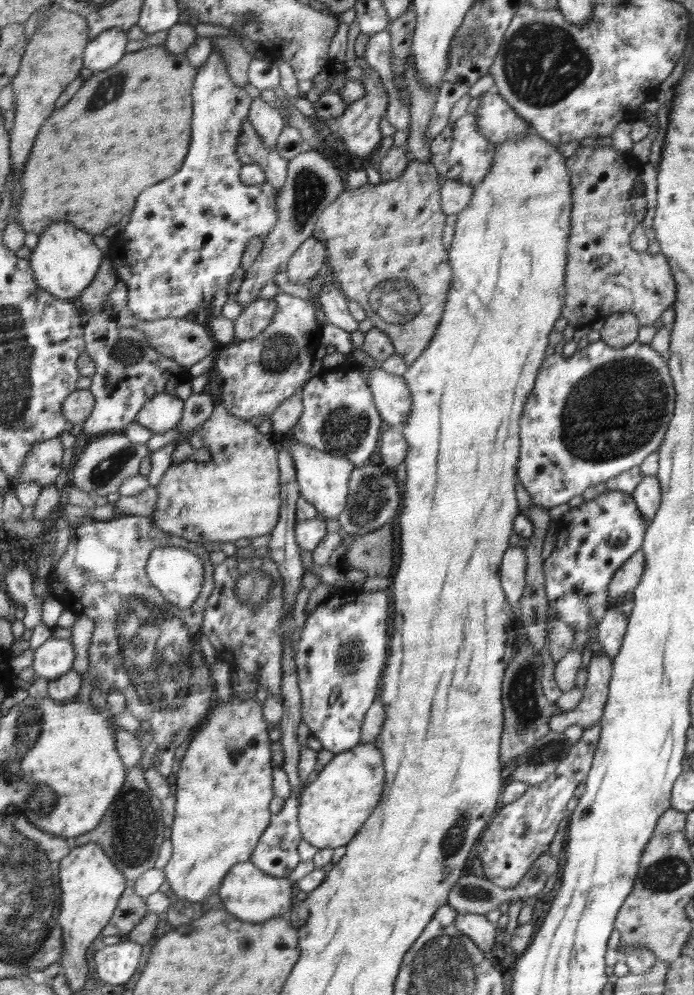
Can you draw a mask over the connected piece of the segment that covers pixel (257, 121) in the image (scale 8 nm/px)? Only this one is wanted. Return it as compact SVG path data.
M258 97L252 101L248 120L263 140L265 147L274 150L279 134L286 126L278 110Z

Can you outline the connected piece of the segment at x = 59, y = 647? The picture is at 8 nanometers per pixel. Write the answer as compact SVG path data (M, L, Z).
M50 637L34 650L32 668L36 676L52 680L72 671L74 648L70 639Z

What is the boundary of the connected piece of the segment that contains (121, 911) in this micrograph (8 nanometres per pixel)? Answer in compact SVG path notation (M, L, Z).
M128 887L119 898L119 904L114 916L103 929L104 936L124 937L140 924L140 921L150 912L146 902L147 897L136 894L133 887Z

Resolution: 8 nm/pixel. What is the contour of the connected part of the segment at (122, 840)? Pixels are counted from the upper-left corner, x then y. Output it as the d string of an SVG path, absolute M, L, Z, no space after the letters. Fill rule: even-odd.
M141 762L128 769L128 786L124 786L124 794L116 798L116 806L108 810L108 818L104 818L104 826L100 826L100 830L92 829L92 834L84 833L84 838L70 839L72 847L100 842L100 846L104 846L103 850L108 850L108 854L116 858L116 866L124 870L124 875L130 882L143 876L142 872L134 872L134 870L138 870L138 866L142 866L152 858L152 848L150 848L154 842L152 824L156 818L160 818L160 814L163 814L163 808L160 808L161 800L158 800L158 797L154 796L152 790L148 788L140 764Z

